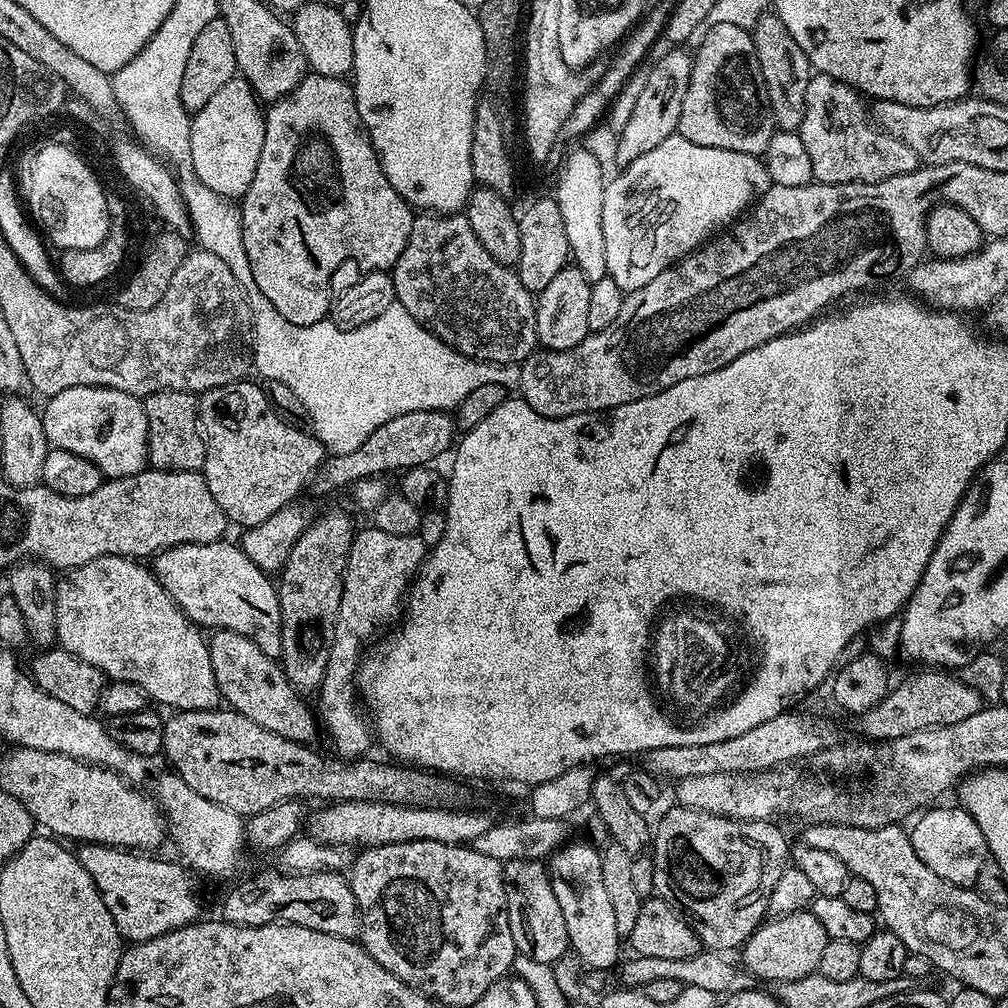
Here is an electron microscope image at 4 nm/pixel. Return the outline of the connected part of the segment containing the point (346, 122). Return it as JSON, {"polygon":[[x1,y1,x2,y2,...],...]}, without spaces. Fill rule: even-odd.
{"polygon":[[305,74,298,82,298,86,288,96,275,101,267,109,264,118,264,141,262,142,262,154,258,154,258,170,254,170,254,182,246,190,246,194,239,201,240,225,242,226,242,242,246,246,246,258,250,258,250,270,254,270,254,279,263,294,270,298,271,305,275,307,289,322,298,326,317,324,329,315,334,303,334,292,328,287,332,284,332,275,343,266,347,260,353,260,361,264,364,270,390,270,398,262,402,250,406,250,406,238,410,238,410,226,414,219,412,205,400,197,398,190,390,186,390,178,380,165,380,159,376,157,376,151,372,140,368,137,368,131,360,120,358,106,356,105,355,87,347,79,338,76,317,76]]}

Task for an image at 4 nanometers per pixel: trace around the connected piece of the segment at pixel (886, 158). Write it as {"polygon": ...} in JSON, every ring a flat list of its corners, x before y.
{"polygon":[[814,74,808,79,804,113,798,131,802,146,806,146,806,154,810,154,812,179,818,184,873,184,898,174,910,174,918,166,914,150,910,150,906,142,900,142,898,138,876,127,870,119,870,108,865,97,833,76]]}

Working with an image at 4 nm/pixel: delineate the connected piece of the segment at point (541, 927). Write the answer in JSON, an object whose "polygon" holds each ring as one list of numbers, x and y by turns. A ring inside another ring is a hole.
{"polygon":[[510,860,504,864,504,881,510,934,514,934,517,953,550,965,569,955,566,918,562,918,547,867,540,860]]}

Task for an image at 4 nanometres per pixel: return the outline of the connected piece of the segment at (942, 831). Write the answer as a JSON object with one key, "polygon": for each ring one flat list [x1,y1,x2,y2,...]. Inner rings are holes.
{"polygon":[[940,806,929,807,915,817,916,825,910,828,914,854,918,854,918,858,922,858,922,862,926,862,926,866,930,866,930,870,934,870,934,874,938,874,938,878,946,878,946,882,957,884,959,888,971,889,976,883,978,873,982,871,982,866,990,858,986,838,982,838,982,830,978,830,978,822,974,822,974,818,964,808,959,806,936,807]]}

